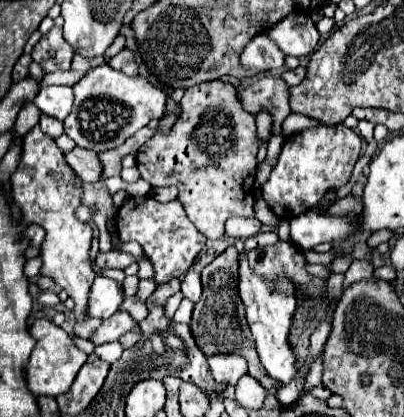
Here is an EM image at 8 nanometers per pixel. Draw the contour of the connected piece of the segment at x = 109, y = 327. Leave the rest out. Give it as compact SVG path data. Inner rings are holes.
M117 312L113 314L109 320L103 320L101 326L91 334L91 342L95 346L105 344L105 342L113 342L119 340L125 332L129 332L137 322L129 316L129 312Z

